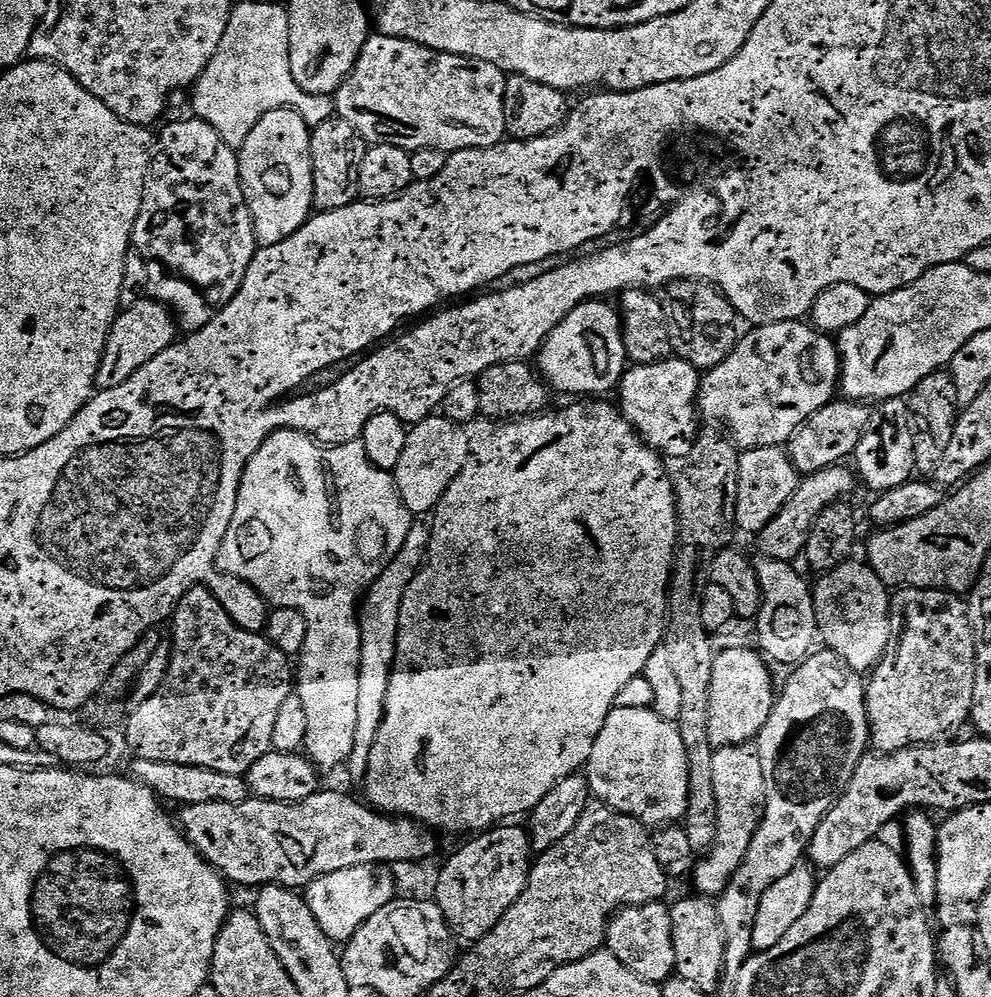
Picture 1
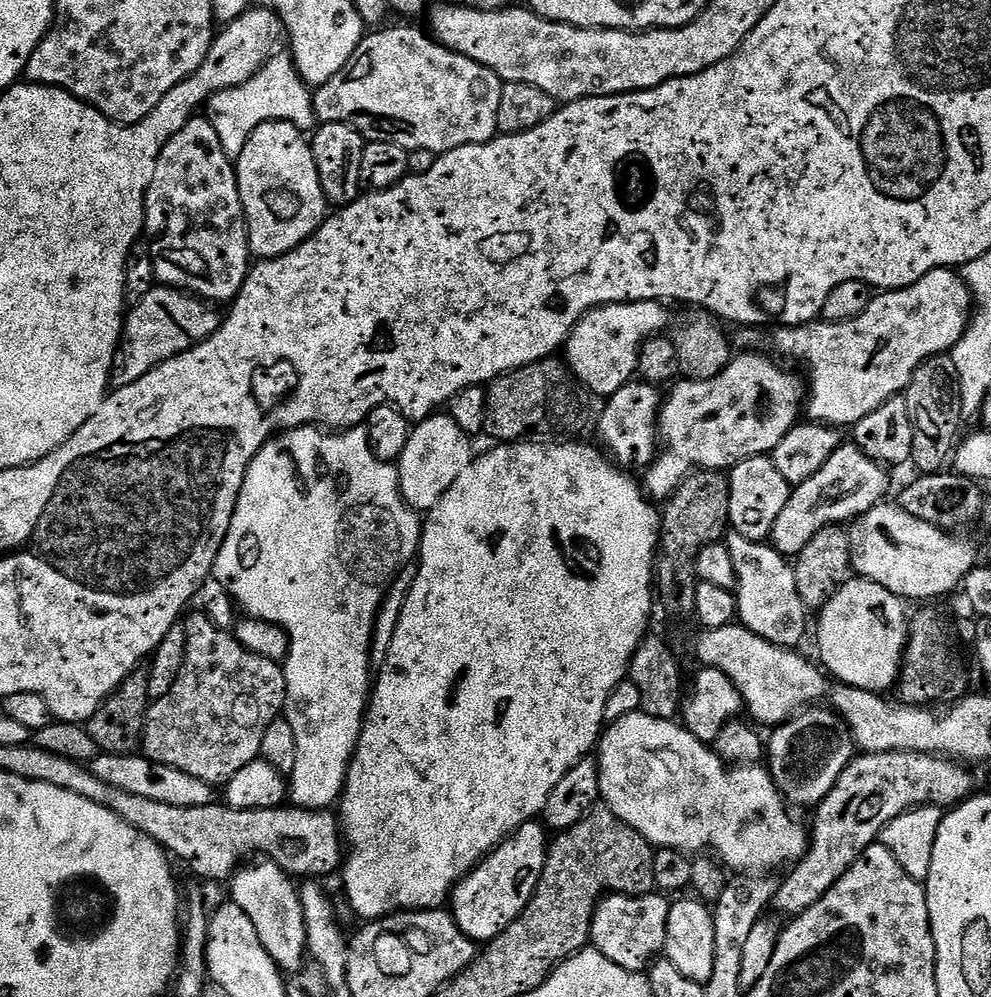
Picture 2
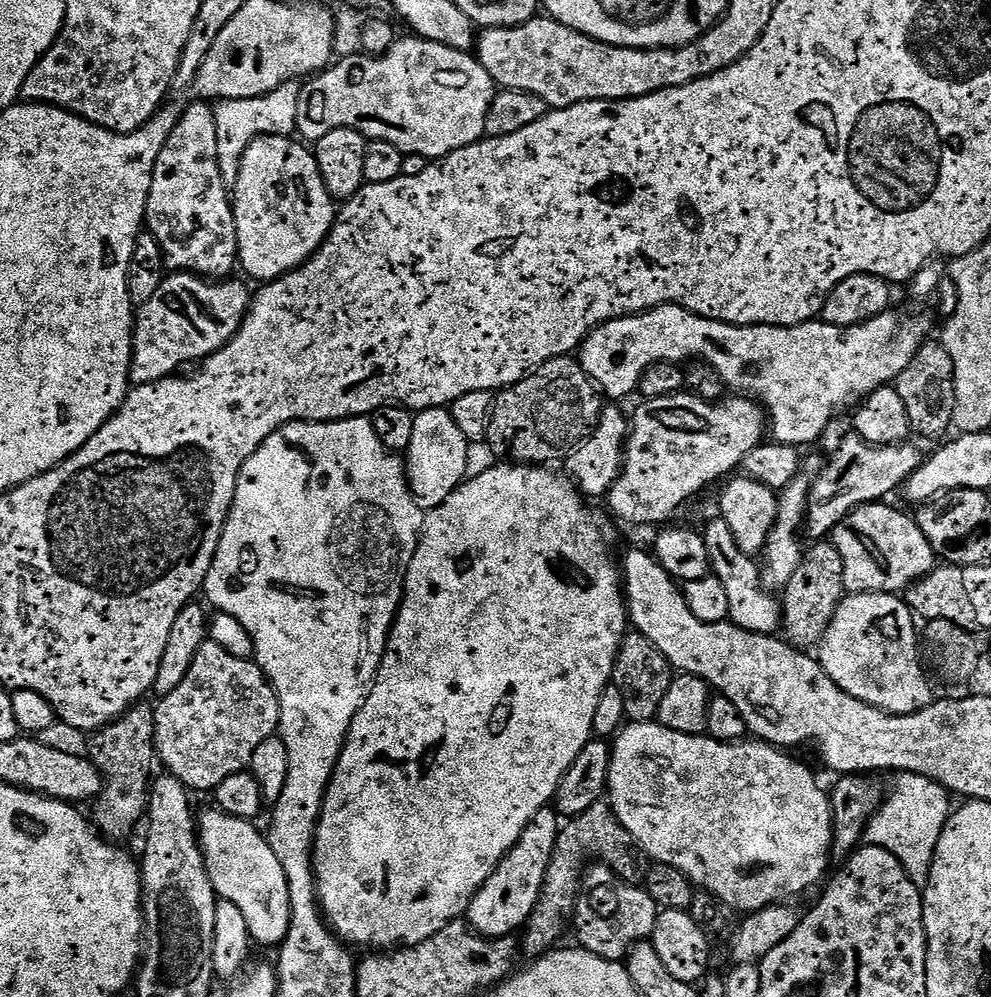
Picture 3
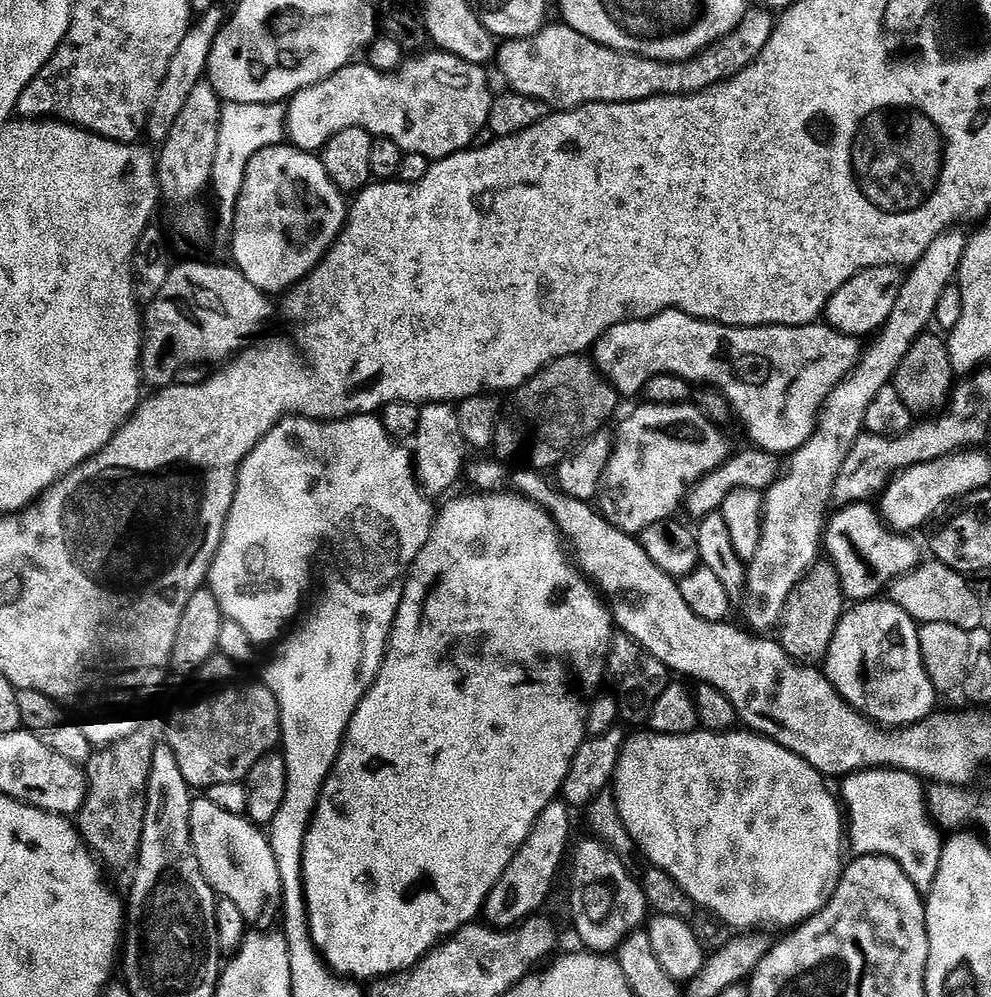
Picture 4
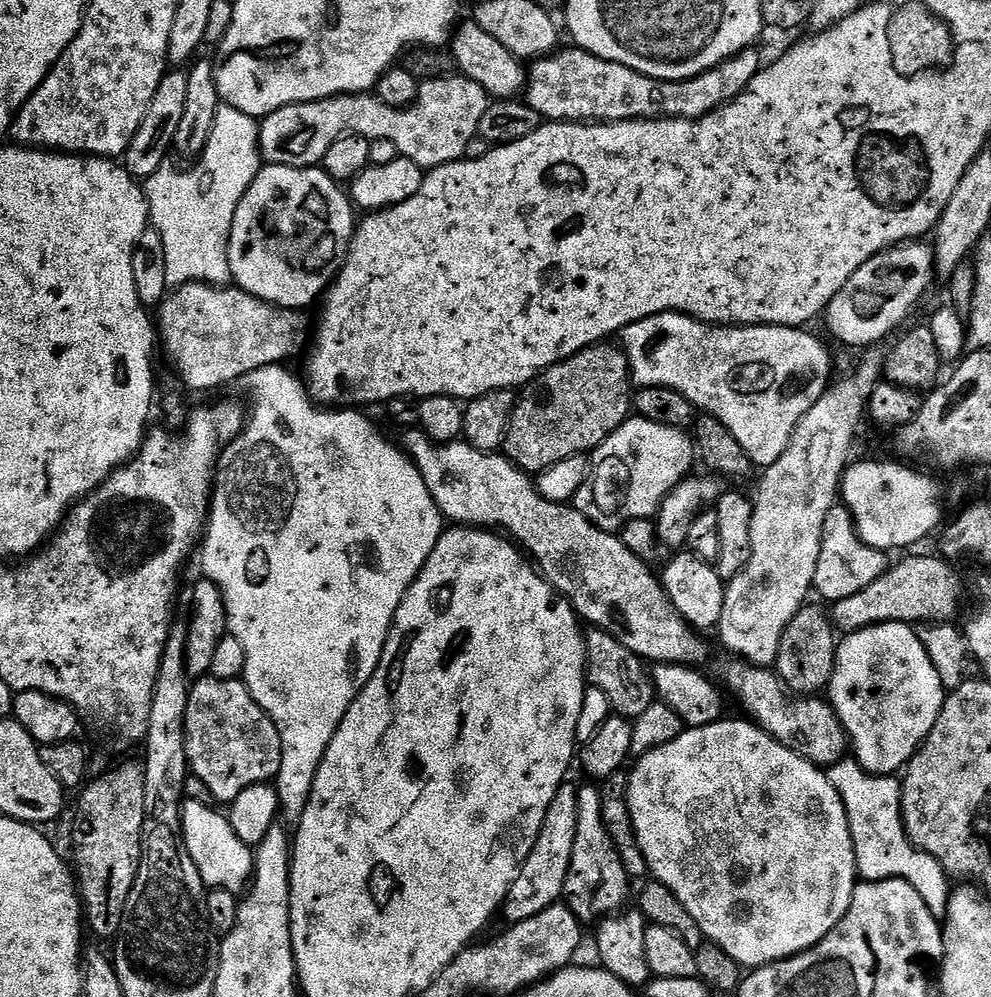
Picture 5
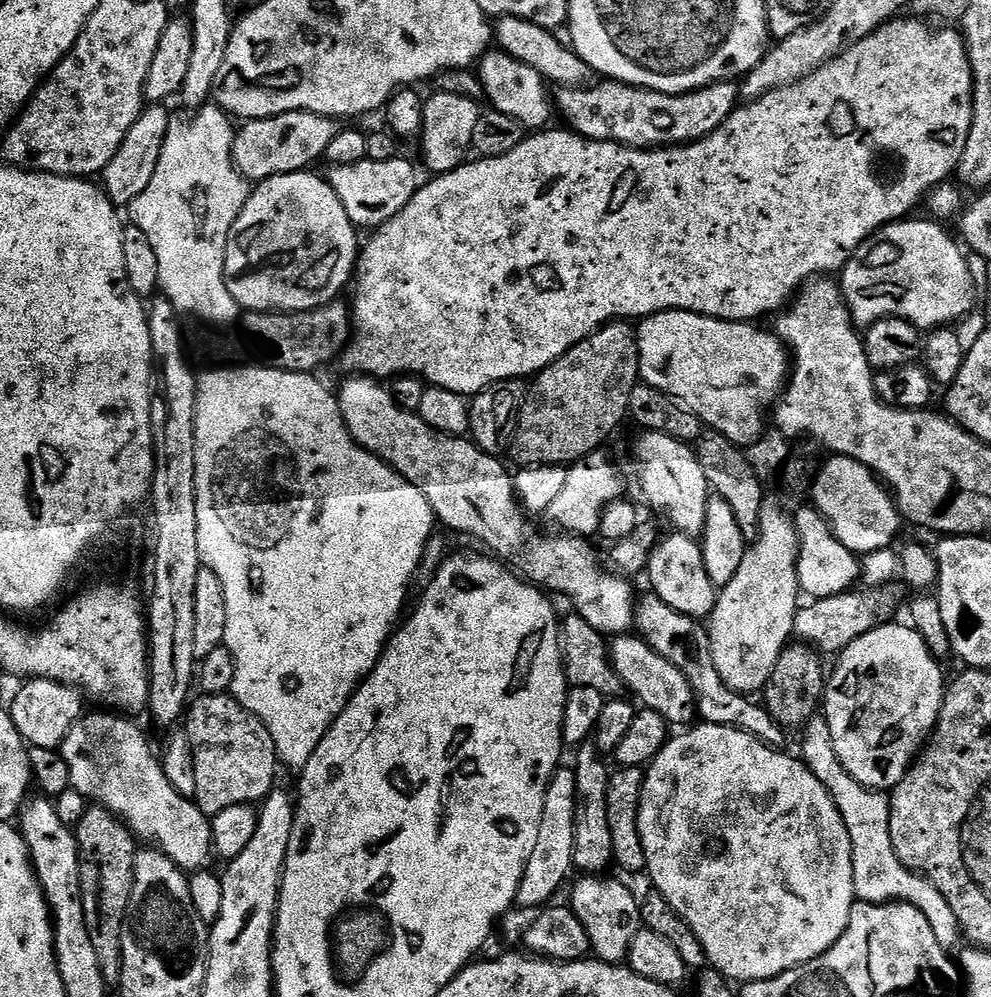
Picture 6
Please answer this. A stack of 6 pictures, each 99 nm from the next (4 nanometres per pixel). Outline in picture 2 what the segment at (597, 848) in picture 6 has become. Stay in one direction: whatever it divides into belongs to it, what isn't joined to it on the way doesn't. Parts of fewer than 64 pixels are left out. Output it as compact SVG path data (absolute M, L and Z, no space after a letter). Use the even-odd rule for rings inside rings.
M664 894L605 895L596 905L596 913L592 915L591 947L610 958L614 966L622 966L622 970L647 973L657 957L663 953L669 907L669 897Z

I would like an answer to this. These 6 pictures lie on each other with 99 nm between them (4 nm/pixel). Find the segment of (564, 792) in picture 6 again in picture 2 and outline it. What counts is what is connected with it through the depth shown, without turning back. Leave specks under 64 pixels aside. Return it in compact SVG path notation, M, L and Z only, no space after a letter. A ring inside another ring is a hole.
M528 820L459 880L452 890L450 911L456 925L473 942L487 942L501 936L518 919L522 910L526 910L542 878L549 843L550 836L545 825Z

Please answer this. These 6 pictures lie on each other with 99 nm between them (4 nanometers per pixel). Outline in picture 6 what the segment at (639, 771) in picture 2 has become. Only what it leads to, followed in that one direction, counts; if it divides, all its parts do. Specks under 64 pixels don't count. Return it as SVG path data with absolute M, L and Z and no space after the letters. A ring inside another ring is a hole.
M700 722L681 732L684 732L681 736L673 735L669 739L663 750L647 765L644 773L638 830L642 834L642 850L646 850L646 876L652 879L651 887L660 892L662 898L666 898L666 902L670 902L670 906L674 906L674 910L688 923L690 930L694 930L698 942L702 942L702 950L708 955L708 964L727 976L729 981L769 980L818 958L830 950L838 938L842 938L856 895L850 834L846 830L846 822L842 822L838 806L834 806L834 798L830 798L826 786L814 778L803 759L796 757L795 760L794 757L787 756L787 751L771 748L741 728Z

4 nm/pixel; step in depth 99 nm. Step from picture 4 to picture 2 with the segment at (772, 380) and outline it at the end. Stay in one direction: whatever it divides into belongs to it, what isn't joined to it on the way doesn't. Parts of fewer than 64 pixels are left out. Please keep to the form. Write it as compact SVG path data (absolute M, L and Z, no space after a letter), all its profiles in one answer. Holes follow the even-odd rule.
M935 268L930 274L918 278L918 282L914 282L909 288L893 288L873 295L870 306L866 306L866 310L862 310L862 314L858 314L858 318L853 320L838 322L837 324L813 322L799 326L777 327L773 331L776 333L772 336L772 344L782 355L789 356L792 360L801 360L808 367L808 376L806 375L808 383L806 388L806 412L807 415L808 412L812 415L809 417L813 421L833 426L845 426L844 424L855 426L862 418L866 418L866 414L878 410L878 406L882 406L882 402L886 402L892 396L901 395L904 389L908 387L908 383L911 382L912 374L918 370L918 366L923 360L928 360L931 356L942 356L951 353L953 346L957 344L962 338L962 334L968 329L968 321L973 311L972 293L968 291L968 287L964 284L964 279L961 278L959 271L950 268ZM632 300L629 304L603 304L600 308L585 312L583 318L576 323L574 330L568 336L568 343L562 349L562 356L572 375L593 397L594 395L600 396L599 398L613 396L633 379L640 349L647 341L661 335L669 327L670 315L668 316L664 308L667 307L658 300Z

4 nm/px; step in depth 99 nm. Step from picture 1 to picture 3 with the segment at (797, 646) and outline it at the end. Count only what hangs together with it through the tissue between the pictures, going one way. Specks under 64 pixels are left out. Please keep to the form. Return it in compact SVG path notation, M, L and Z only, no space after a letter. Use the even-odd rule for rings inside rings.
M723 518L707 521L705 528L708 529L703 529L702 535L708 542L708 551L712 554L712 569L722 586L726 586L726 594L730 597L728 620L737 624L739 628L760 632L763 636L779 633L782 628L782 604L777 597L775 600L764 589L761 565L740 549L734 534L730 532L730 526L726 526Z

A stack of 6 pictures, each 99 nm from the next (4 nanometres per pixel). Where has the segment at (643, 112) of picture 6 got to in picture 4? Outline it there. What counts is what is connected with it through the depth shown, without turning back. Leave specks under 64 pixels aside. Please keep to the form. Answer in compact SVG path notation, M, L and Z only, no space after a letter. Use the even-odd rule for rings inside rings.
M753 7L738 22L738 26L721 40L715 40L709 48L692 57L681 60L678 64L657 64L641 56L631 56L629 52L619 52L602 46L586 34L578 34L570 25L563 22L549 23L537 36L525 40L506 40L498 48L498 65L504 80L511 91L540 100L552 110L581 108L583 104L629 104L639 100L649 100L655 96L693 96L696 92L706 90L715 84L732 80L739 72L746 70L766 50L772 32L776 28L773 13L767 8Z

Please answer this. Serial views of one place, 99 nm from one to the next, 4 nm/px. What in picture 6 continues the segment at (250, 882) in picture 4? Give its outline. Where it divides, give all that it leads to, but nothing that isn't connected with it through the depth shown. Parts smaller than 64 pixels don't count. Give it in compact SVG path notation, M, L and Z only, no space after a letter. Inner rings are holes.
M108 710L89 711L80 717L65 738L62 751L66 766L70 766L72 788L80 791L93 805L107 808L109 812L125 821L137 841L151 841L161 852L166 853L185 873L199 872L209 867L208 859L213 859L212 826L209 817L196 804L195 799L188 799L176 792L167 780L164 766L159 755L152 753L148 745L148 736L135 724L135 719L113 714Z

